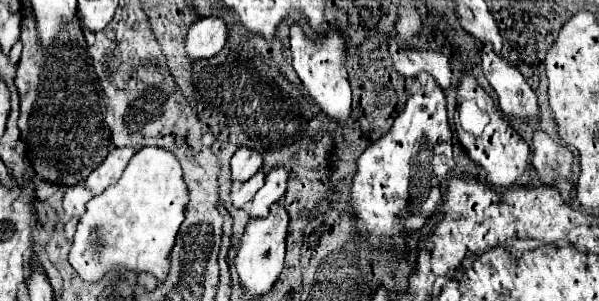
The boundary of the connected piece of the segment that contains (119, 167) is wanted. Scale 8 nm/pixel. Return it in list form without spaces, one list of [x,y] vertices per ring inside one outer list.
[[[115,148],[115,150],[111,150],[109,156],[105,158],[105,162],[97,170],[93,170],[89,174],[89,178],[85,180],[87,190],[91,190],[93,196],[99,196],[105,188],[115,184],[121,178],[121,174],[123,174],[123,170],[129,164],[133,154],[135,152],[129,150],[129,148]]]

